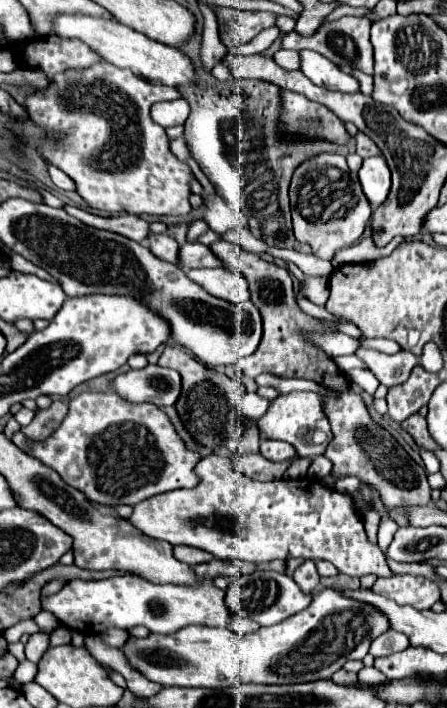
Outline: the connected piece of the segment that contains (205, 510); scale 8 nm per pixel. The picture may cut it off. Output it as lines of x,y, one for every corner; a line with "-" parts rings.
209,454
197,462
195,474
199,476
199,484
195,488
181,488
163,494
155,494
139,504
135,504
135,512
131,514
131,524
139,528
143,534
167,540
169,544
187,544
193,548
201,548
211,552
221,560
241,560
241,562
271,562
271,560
287,560
291,558
311,558
311,560
329,560
341,574
347,576
391,576
391,568
379,546
373,546
365,540
363,520
357,514
349,494
341,494
337,490
325,488
315,478
299,478
299,480
271,480
259,482
239,474
233,468
231,456

